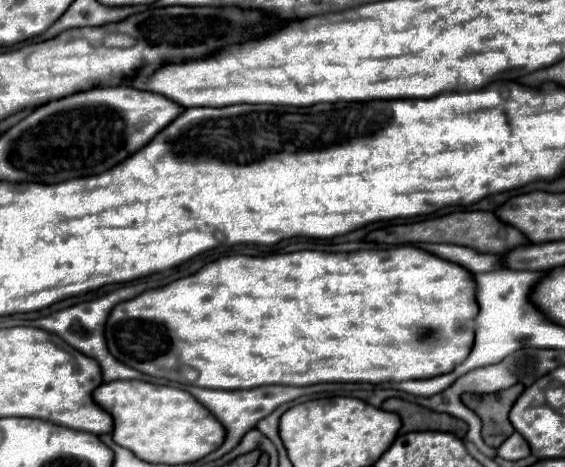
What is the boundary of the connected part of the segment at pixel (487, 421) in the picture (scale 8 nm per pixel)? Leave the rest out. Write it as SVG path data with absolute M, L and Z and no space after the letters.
M514 384L512 388L496 392L496 394L464 394L462 396L462 402L480 416L482 436L488 446L498 448L514 432L508 420L508 412L522 392L524 392L524 386Z

